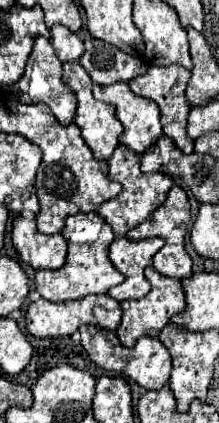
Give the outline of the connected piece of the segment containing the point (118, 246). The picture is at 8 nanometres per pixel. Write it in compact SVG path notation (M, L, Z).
M115 238L109 248L109 258L113 266L125 276L125 282L111 288L107 294L119 302L143 298L151 288L145 278L145 266L151 264L151 258L163 248L163 244L163 238Z

